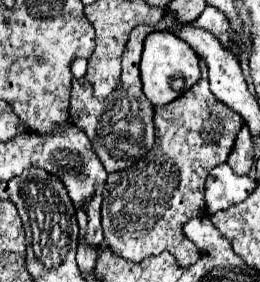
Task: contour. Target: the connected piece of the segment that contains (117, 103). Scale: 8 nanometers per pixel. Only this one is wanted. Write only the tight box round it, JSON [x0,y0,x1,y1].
[69,16,171,172]

